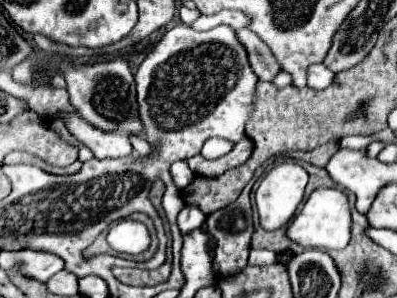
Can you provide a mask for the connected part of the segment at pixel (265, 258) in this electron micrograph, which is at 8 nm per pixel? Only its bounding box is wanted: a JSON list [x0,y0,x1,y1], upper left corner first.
[249,250,277,266]

